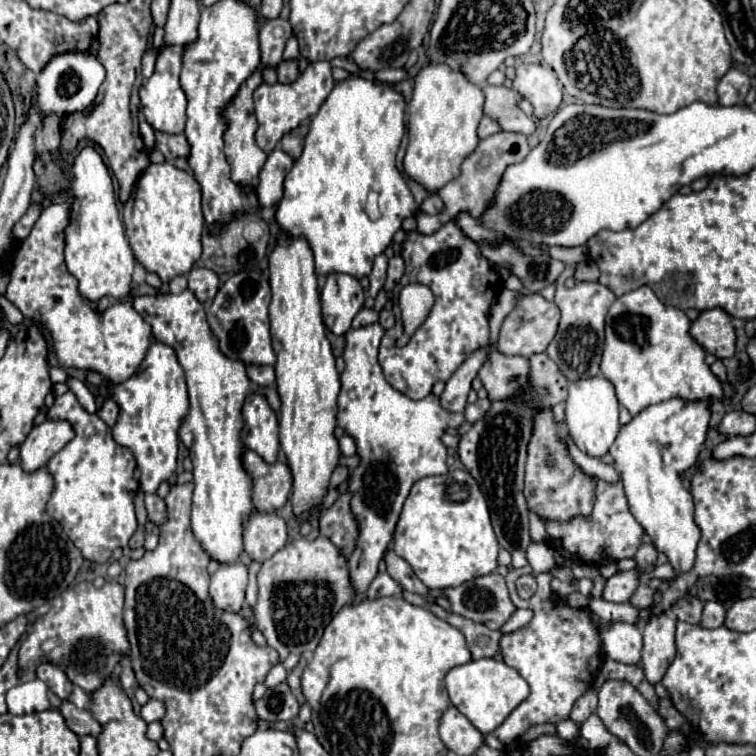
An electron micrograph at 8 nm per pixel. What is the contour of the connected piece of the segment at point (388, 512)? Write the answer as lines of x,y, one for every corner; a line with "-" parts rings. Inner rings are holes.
379,323
345,333
345,371
341,373
341,393
337,401
337,425
353,437
359,455
359,465
349,471
347,483
351,513
359,529
355,551
349,557
349,571
359,595
379,573
379,561
393,539
395,525
413,483
429,475
447,473
447,447
441,441
443,433
465,421
463,413
445,411
433,393
413,401
387,383
377,359
383,335
385,331

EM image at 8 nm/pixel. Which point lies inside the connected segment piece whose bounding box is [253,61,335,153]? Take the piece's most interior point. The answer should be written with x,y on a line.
280,108

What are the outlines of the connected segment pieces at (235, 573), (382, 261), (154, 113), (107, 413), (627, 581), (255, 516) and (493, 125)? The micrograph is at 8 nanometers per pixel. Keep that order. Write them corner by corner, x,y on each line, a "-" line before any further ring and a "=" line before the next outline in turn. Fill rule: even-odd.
243,563
223,565
211,575
209,595
215,605
223,611
237,613
245,603
247,589
247,567
=
379,255
377,259
375,259
375,263
373,263
373,271
371,271
371,275
369,275
369,297
371,299
375,299
377,297
377,293
383,289
383,285
385,285
385,279
387,279
387,257
385,255
=
171,45
167,49
163,49
157,55
155,73
145,81
145,85
139,91
139,99
141,99
141,109
143,109
143,115
145,115
145,121
155,131
173,133
173,135
185,131
185,107
187,107
187,99
185,99
185,93
183,93
183,89
179,85
181,57
183,57
183,49
179,45
=
107,399
107,401
103,403
103,409
97,411
97,415
99,415
109,427
113,427
113,425
117,423
117,419
119,419
119,405
117,405
113,399
=
617,571
603,589
601,599
611,603
625,603
633,595
633,589
639,585
635,571
=
251,511
243,523
243,543
251,559
263,563
287,543
287,527
275,511
=
483,117
481,119
481,125
479,125
479,139
485,139
485,137
489,137
489,135
495,135
495,133
499,133
501,131
501,127
499,127
499,123
495,121
495,119
491,119
491,117

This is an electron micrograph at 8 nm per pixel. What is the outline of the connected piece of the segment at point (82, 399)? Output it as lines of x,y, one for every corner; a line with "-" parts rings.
69,377
67,385
69,385
69,389
77,395
79,403
83,405
83,409
85,409
87,413
95,413
95,411
97,411
97,407
95,407
95,397
93,397
91,389
89,389
83,381
79,381
79,379
71,379
71,377

